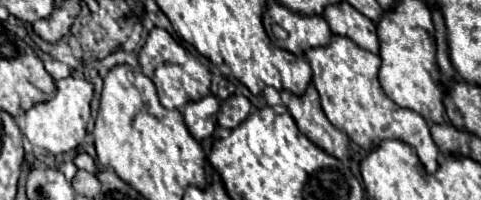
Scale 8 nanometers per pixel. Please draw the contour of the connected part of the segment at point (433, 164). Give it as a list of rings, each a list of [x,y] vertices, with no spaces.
[[[331,35],[329,45],[315,47],[305,51],[305,57],[313,69],[313,85],[321,95],[321,107],[327,115],[327,119],[341,131],[345,131],[357,145],[361,145],[365,151],[375,149],[379,141],[383,139],[401,139],[407,145],[411,145],[421,163],[429,173],[437,169],[439,149],[431,139],[429,125],[425,119],[411,111],[395,105],[381,89],[377,81],[377,71],[381,65],[381,59],[361,49],[355,41],[343,35]]]

